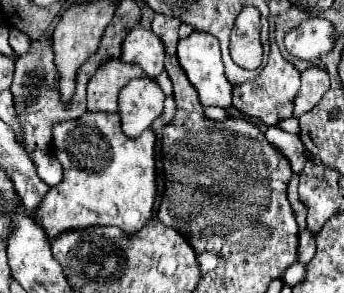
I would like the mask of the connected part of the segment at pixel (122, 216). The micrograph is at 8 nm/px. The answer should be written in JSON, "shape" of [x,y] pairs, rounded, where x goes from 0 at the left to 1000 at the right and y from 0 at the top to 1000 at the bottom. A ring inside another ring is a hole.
{"shape":[[[247,379],[241,399],[230,406],[160,427],[154,509],[160,509],[160,536],[183,563],[183,618],[142,645],[142,659],[125,672],[96,741],[102,761],[131,788],[142,823],[172,809],[177,795],[224,788],[241,775],[282,775],[282,768],[328,768],[358,782],[363,795],[392,795],[439,747],[439,713],[451,686],[451,590],[445,590],[451,454],[439,440],[416,447],[392,474],[375,474],[358,461],[346,433],[340,386]]]}

